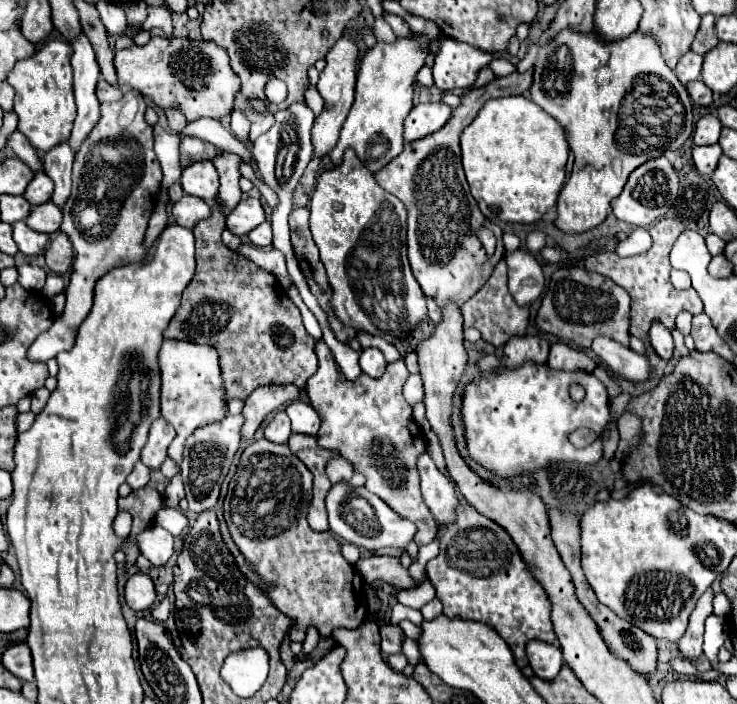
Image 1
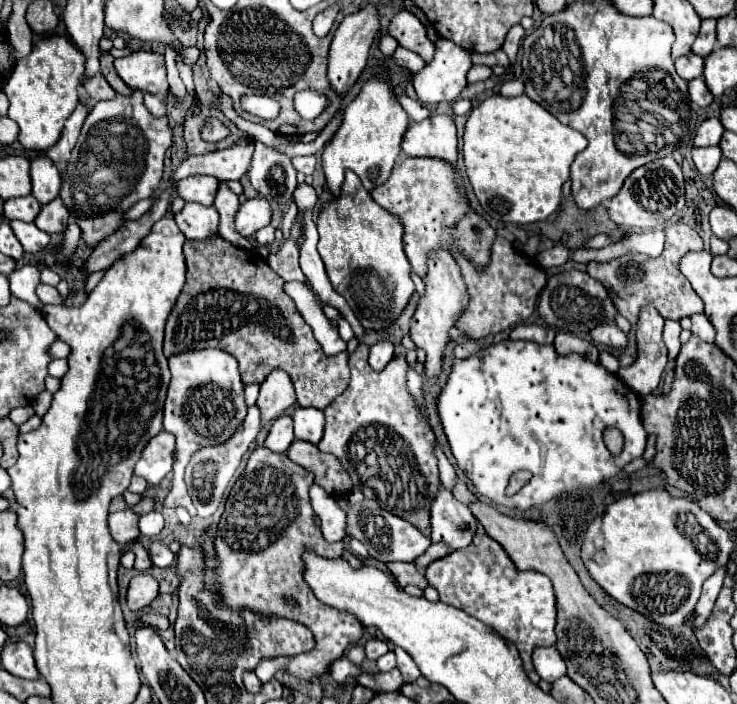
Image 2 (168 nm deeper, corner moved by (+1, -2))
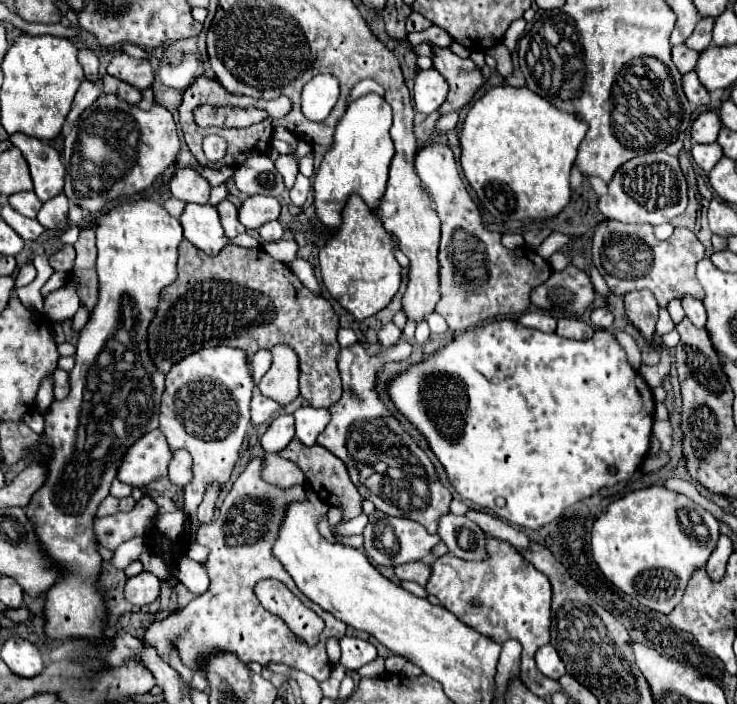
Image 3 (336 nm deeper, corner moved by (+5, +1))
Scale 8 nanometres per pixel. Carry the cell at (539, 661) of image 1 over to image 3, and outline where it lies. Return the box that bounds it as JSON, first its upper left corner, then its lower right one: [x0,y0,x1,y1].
[536,645,566,679]

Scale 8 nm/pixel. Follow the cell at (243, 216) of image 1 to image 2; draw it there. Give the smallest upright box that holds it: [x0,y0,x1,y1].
[236,198,272,236]

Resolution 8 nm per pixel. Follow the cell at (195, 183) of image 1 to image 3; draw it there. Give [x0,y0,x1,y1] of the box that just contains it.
[170,169,210,203]

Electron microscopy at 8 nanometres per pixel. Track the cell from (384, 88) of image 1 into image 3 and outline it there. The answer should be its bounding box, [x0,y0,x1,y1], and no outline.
[312,93,394,229]

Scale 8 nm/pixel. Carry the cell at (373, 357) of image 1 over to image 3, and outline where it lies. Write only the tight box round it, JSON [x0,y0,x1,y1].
[378,323,402,349]

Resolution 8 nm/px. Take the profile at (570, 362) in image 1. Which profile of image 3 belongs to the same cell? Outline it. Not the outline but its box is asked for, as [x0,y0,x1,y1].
[556,319,594,341]

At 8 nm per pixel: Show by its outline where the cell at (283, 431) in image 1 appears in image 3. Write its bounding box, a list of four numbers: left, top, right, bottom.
[262,413,294,453]

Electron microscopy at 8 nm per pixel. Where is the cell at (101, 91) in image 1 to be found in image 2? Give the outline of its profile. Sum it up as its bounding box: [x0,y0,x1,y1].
[84,74,116,102]

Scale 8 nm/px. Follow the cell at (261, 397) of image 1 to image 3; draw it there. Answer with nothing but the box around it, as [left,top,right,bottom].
[258,345,298,407]

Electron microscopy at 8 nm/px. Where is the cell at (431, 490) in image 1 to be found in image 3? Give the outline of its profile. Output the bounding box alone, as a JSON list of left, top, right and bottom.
[438,513,486,561]

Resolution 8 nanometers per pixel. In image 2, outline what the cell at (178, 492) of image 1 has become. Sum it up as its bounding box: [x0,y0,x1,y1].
[164,350,246,516]

